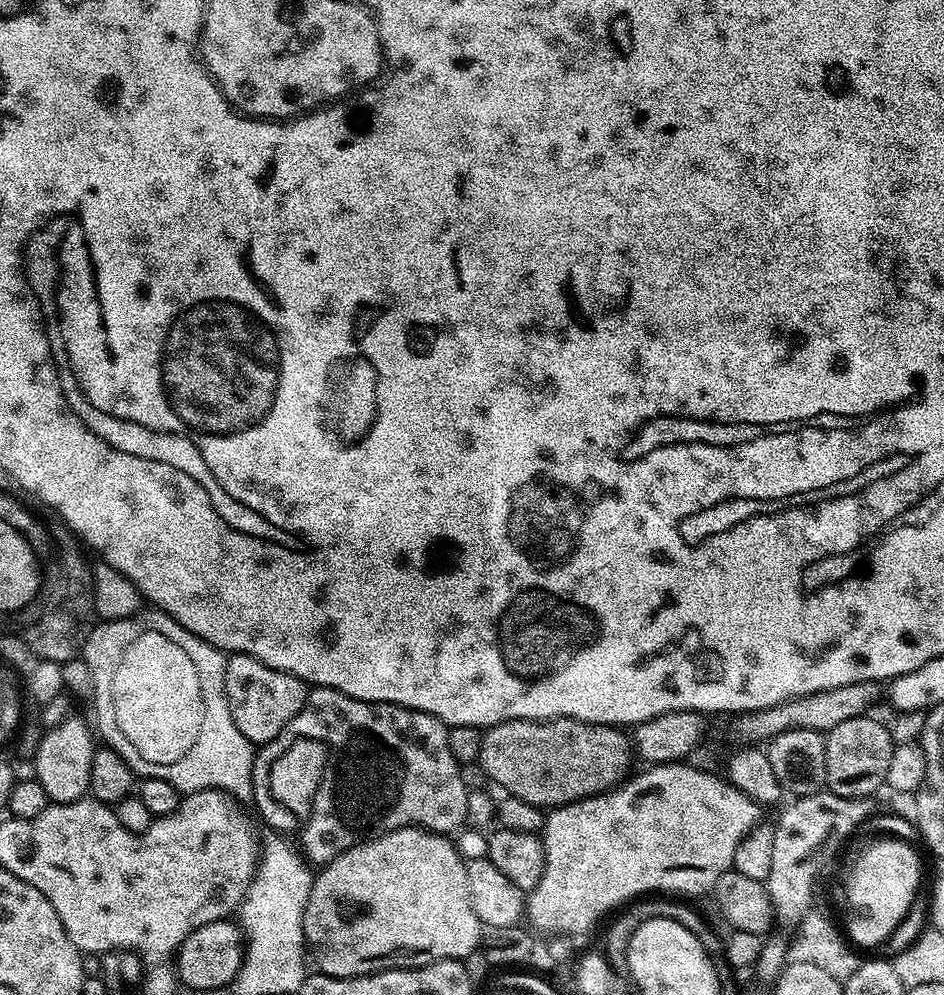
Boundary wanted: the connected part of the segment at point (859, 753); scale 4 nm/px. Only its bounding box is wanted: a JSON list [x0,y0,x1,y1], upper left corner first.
[824,714,894,800]

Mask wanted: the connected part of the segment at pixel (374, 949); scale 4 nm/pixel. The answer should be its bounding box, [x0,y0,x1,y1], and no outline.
[304,828,482,978]

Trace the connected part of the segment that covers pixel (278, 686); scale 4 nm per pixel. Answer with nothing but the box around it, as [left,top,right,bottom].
[224,654,310,746]

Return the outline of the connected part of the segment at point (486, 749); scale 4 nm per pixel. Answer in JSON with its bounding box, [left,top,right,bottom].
[479,716,634,810]

